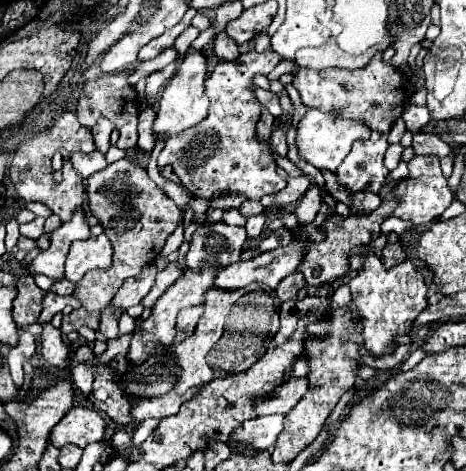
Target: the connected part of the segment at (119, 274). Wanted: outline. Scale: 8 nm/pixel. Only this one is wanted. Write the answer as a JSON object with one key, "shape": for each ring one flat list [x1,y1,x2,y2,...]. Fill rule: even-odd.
{"shape":[[127,157,107,165,107,169,99,173,93,173,87,179,87,197,91,213,99,219,113,245,113,263,107,269,93,269,85,273,81,281,75,283,75,291,71,295,81,303,81,307,63,317,61,333,65,337,83,325,95,331,99,325,99,311,109,303,109,297,113,297,127,277,135,277,145,265,151,265,159,257,167,237,181,221,181,211,177,205,149,179,143,167]]}

